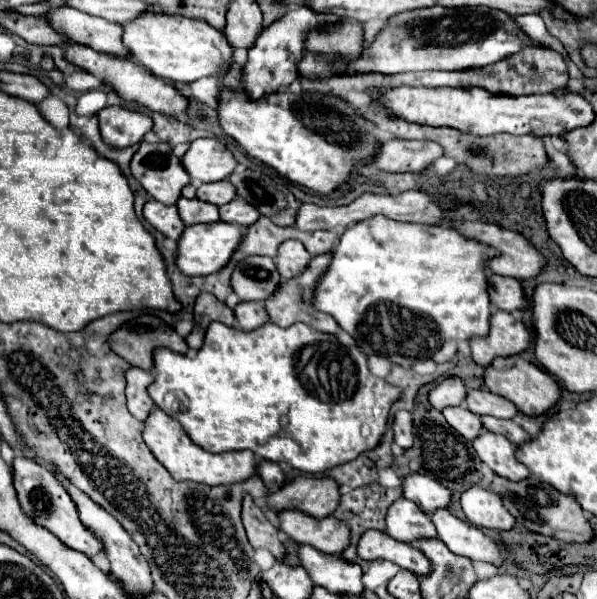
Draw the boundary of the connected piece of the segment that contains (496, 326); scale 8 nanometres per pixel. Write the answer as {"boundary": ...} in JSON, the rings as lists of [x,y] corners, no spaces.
{"boundary":[[[498,309],[492,313],[488,337],[474,337],[470,347],[474,361],[488,367],[496,357],[512,357],[526,351],[530,347],[530,333],[518,317]]]}

